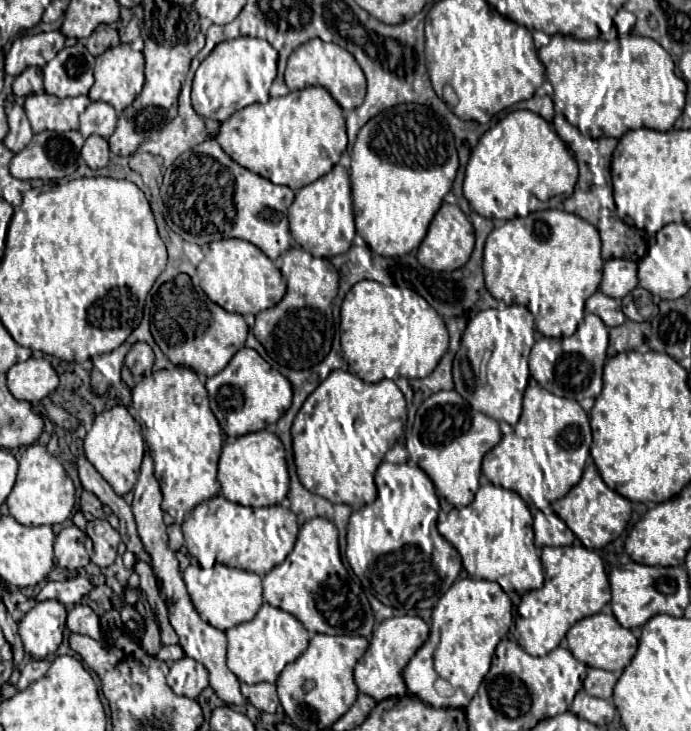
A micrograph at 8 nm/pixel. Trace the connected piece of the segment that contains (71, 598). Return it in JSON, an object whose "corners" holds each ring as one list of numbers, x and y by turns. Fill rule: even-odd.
{"corners":[[73,577,67,581,47,581,47,585,35,595,35,601,55,599,63,605,79,605,81,599,91,591,91,581,87,577]]}

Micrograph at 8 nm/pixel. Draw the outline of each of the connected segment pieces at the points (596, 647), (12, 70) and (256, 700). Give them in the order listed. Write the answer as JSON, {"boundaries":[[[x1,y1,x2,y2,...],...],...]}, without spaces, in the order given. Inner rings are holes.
{"boundaries":[[[597,613,597,615,577,621,567,631,567,645,569,645,569,651,587,667,607,669,615,675,619,675,623,671,623,667,627,667,627,663,631,663,631,659,637,651,637,639,633,637,633,633,629,629,621,627,613,615,605,615,605,613]],[[47,31,37,35,17,37,5,55,5,73,17,77,27,67,43,67,65,47,61,31]],[[241,683,241,691,243,691,243,695,247,697,247,701,249,701,253,707,257,707,259,711,275,713,277,707,279,707,275,683,255,683,255,685]]]}

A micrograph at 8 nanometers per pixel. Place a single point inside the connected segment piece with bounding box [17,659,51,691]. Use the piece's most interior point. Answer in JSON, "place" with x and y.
{"place":[34,670]}

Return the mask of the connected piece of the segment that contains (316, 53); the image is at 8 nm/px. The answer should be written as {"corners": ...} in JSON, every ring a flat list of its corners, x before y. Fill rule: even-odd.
{"corners":[[311,39,303,45,299,45,287,59,287,69,285,69,285,83,291,91,299,91,311,85,319,85,331,93,331,97,341,105,341,109,351,111,363,103,365,97,365,75,355,61,355,57,335,45,335,43,325,43,321,39]]}

